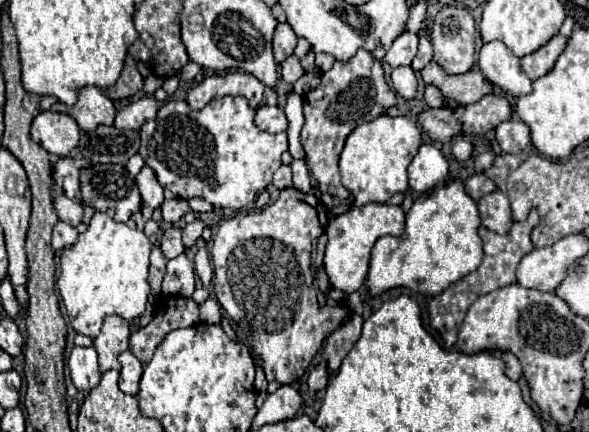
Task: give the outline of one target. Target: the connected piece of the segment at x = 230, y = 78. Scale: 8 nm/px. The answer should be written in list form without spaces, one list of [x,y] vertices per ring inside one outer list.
[[[235,71],[235,73],[225,73],[225,75],[211,75],[211,77],[205,77],[199,85],[195,85],[189,91],[187,103],[195,111],[199,111],[215,97],[241,95],[249,101],[249,107],[255,109],[255,107],[259,107],[259,103],[263,99],[263,89],[265,89],[265,85],[249,73]]]

